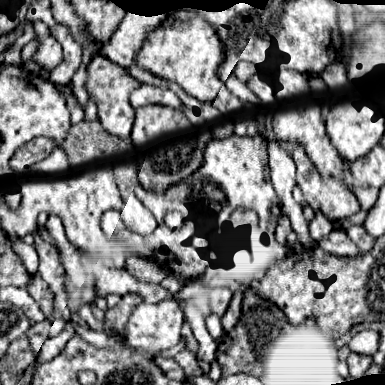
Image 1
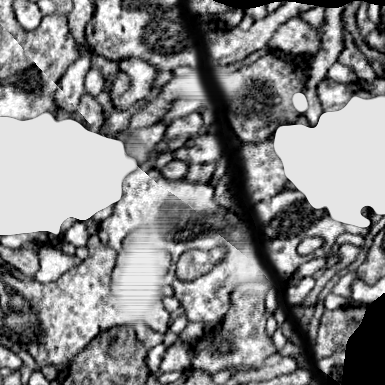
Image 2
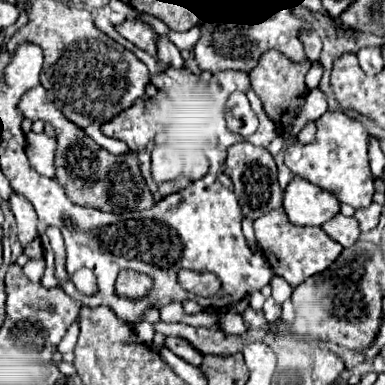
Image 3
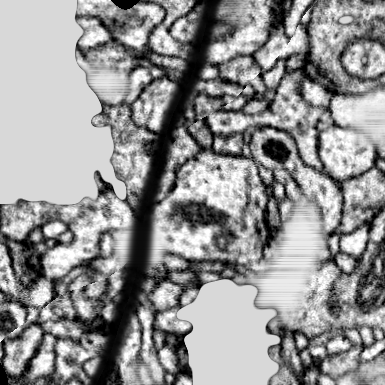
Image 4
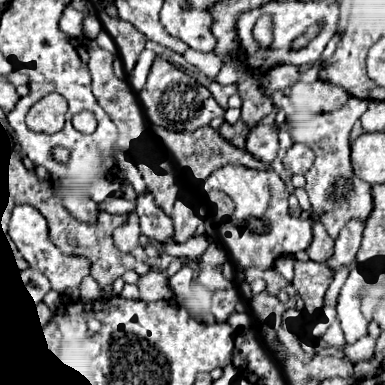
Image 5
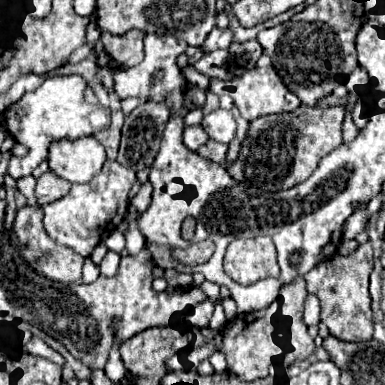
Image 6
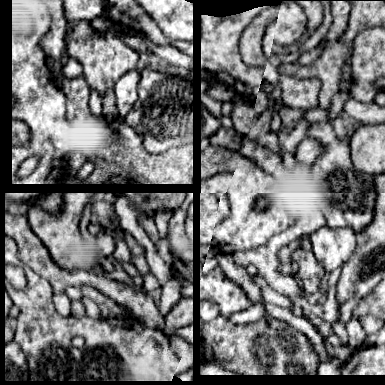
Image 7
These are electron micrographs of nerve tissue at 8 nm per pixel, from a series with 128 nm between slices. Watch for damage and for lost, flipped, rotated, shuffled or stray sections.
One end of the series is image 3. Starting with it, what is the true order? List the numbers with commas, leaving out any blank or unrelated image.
3, 6, 2, 1, 4, 5, 7

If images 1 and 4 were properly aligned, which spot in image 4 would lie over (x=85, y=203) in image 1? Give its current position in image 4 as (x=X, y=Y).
(x=100, y=221)

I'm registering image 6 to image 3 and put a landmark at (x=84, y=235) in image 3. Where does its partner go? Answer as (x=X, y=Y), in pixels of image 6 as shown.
(x=306, y=212)

